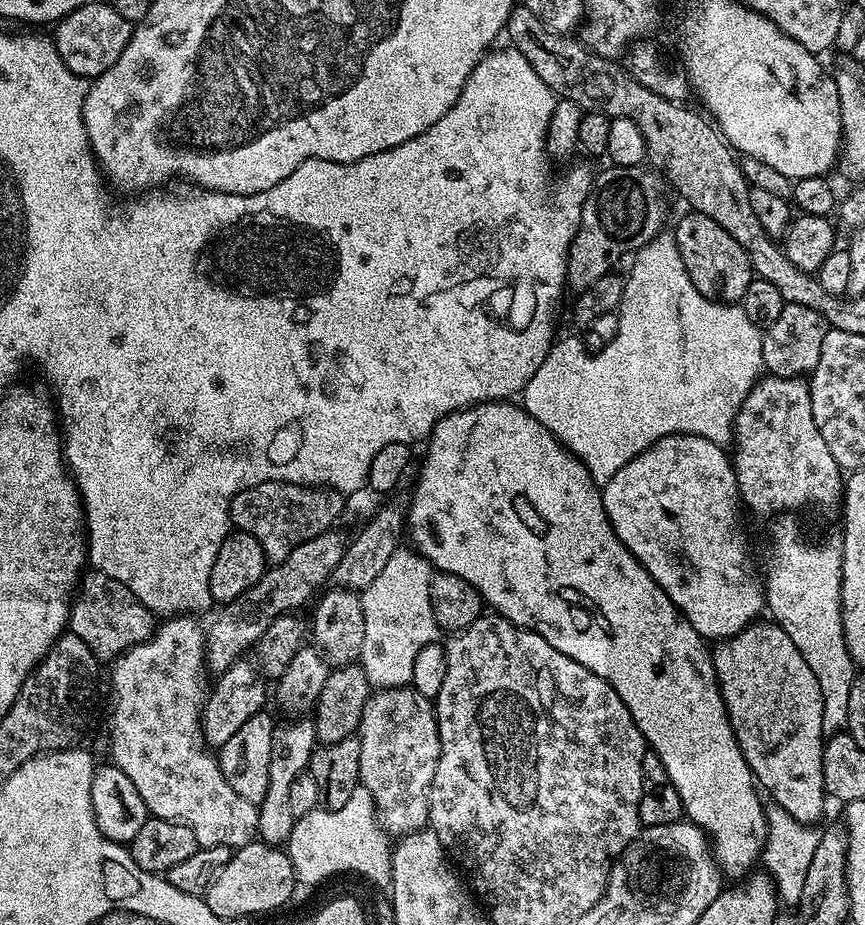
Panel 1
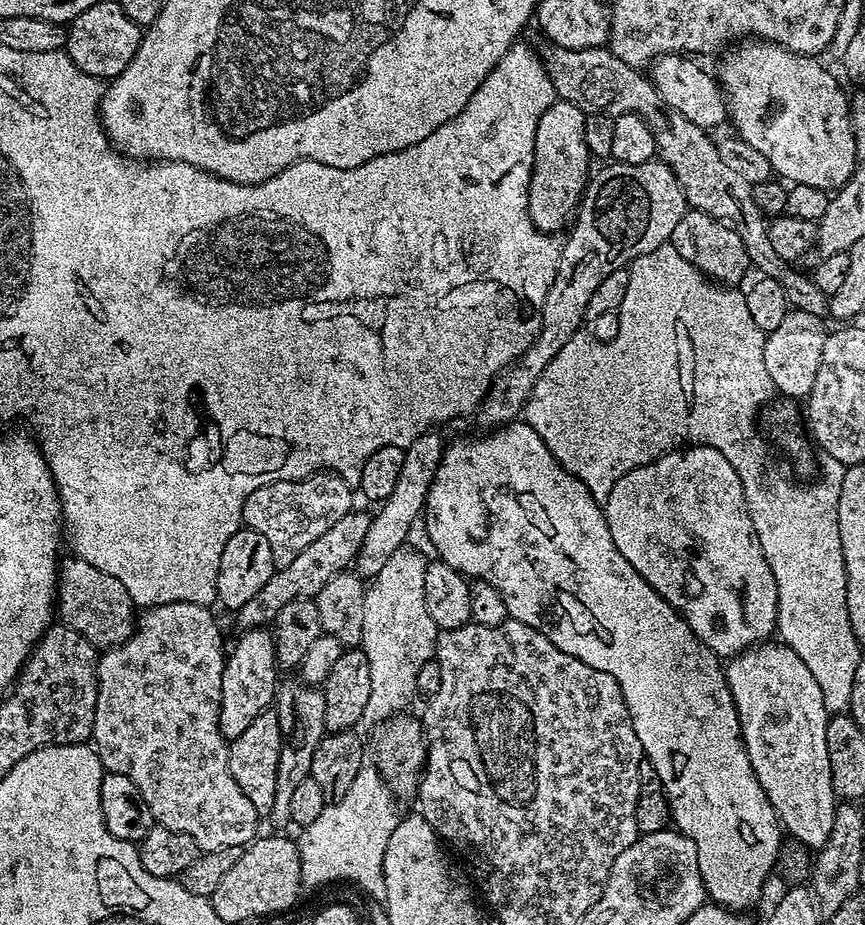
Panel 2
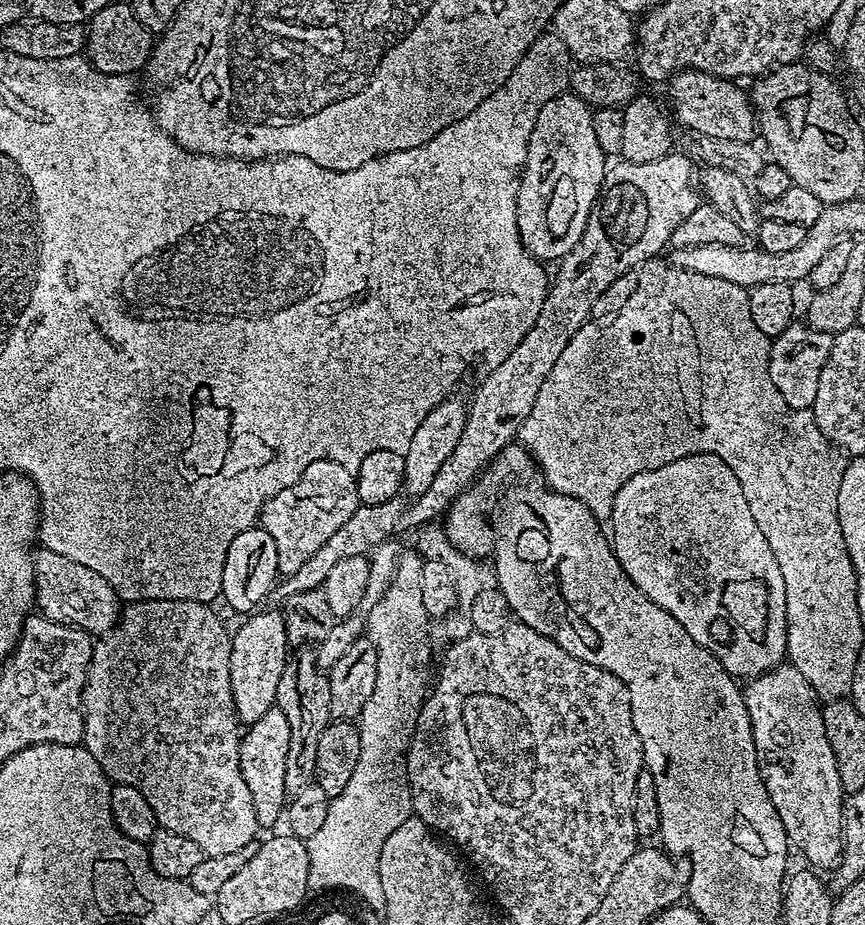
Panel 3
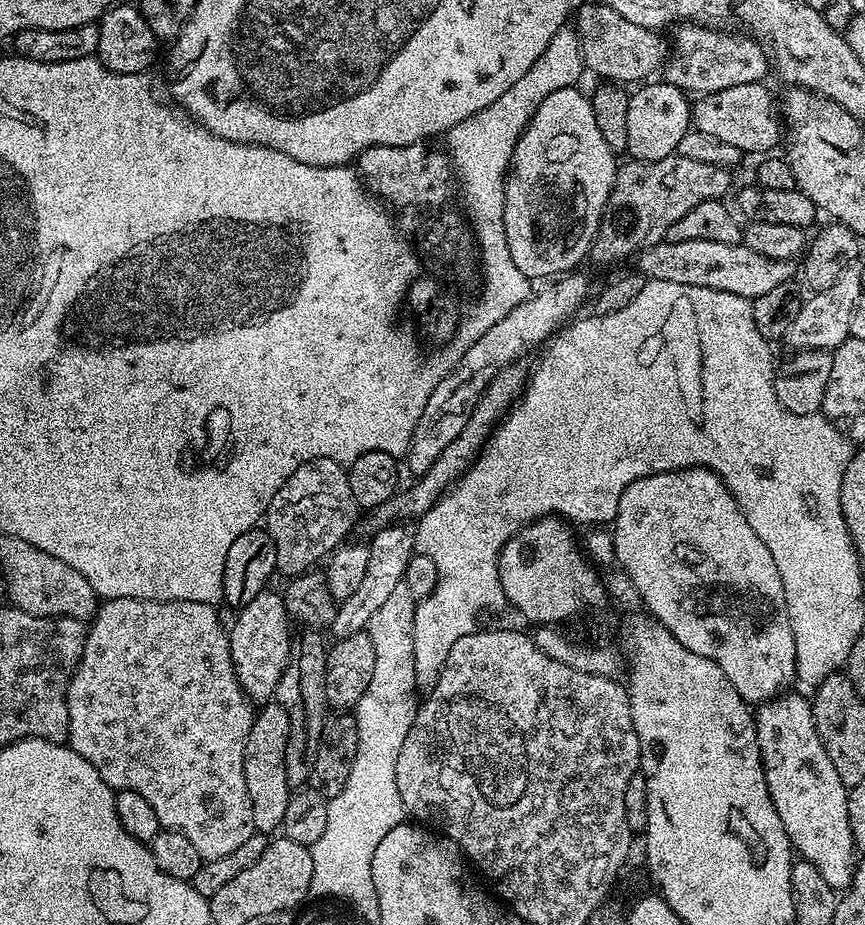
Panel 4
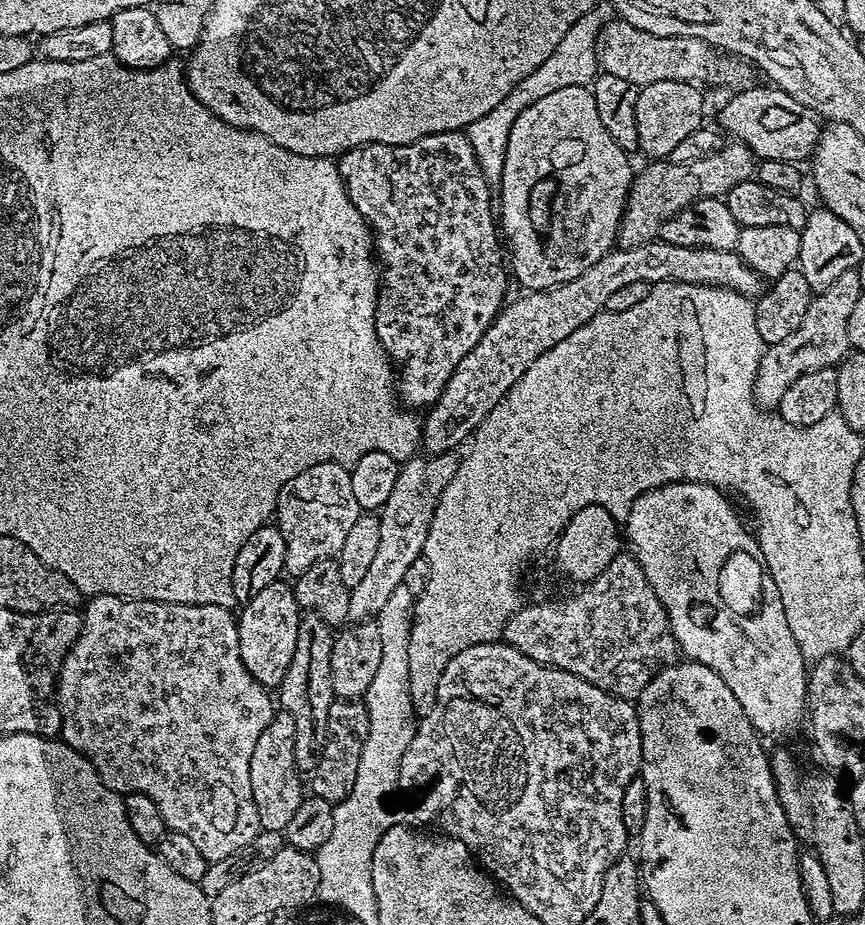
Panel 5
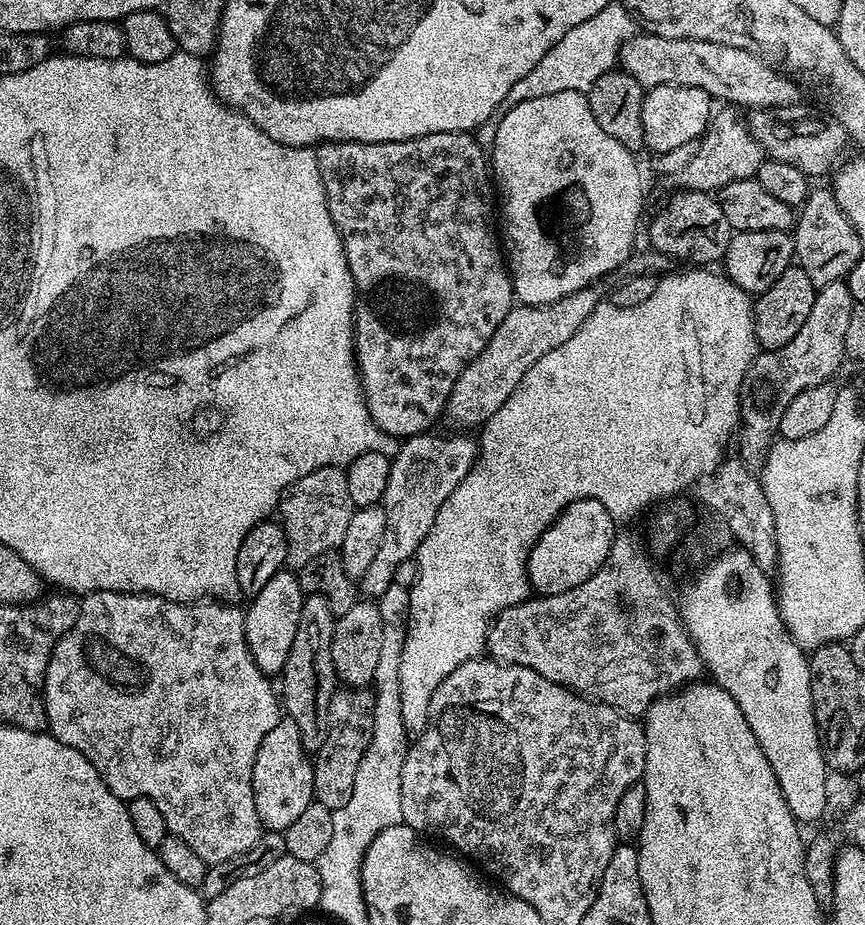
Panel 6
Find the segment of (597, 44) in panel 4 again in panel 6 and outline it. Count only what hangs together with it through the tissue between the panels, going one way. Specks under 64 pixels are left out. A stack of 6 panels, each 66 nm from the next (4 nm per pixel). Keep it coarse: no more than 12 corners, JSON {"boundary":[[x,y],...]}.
{"boundary":[[633,34],[618,64],[645,90],[698,86],[728,106],[784,108],[791,75],[718,42]]}

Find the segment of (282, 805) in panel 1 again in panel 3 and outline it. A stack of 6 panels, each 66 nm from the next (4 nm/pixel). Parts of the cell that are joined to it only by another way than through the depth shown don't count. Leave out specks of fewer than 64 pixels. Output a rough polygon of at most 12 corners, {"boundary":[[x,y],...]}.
{"boundary":[[311,647],[289,655],[275,707],[290,724],[286,787],[314,773],[330,723],[328,677]]}

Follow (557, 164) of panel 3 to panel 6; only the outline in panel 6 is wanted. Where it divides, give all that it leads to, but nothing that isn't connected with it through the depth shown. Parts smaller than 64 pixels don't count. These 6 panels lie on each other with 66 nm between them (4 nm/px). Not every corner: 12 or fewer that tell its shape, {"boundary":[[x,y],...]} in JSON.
{"boundary":[[583,91],[495,121],[490,172],[520,304],[637,247],[637,157]]}

